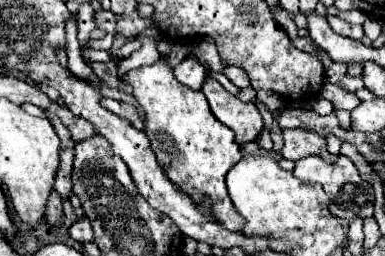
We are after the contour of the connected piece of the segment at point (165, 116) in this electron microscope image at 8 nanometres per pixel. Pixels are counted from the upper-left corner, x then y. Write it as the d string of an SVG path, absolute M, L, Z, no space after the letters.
M160 40L160 60L152 66L140 66L124 74L134 88L134 98L146 112L146 136L150 140L152 150L156 152L158 162L166 168L168 178L178 182L186 188L194 198L204 194L212 200L212 214L214 218L228 230L240 232L244 218L236 212L228 190L226 190L226 172L242 158L240 146L234 140L234 134L222 122L212 118L210 106L200 90L190 90L182 86L176 76L174 68L168 62L170 42Z

